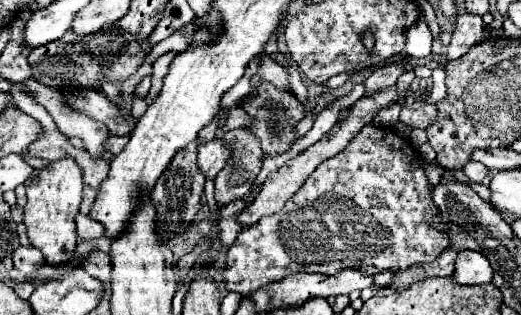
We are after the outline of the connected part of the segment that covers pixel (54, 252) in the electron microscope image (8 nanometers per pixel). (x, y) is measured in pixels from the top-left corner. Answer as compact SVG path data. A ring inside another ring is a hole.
M71 156L49 162L39 172L39 182L35 186L27 186L23 224L27 226L31 246L43 252L47 264L63 264L73 258L77 246L75 216L79 214L81 200L83 200L83 172Z

